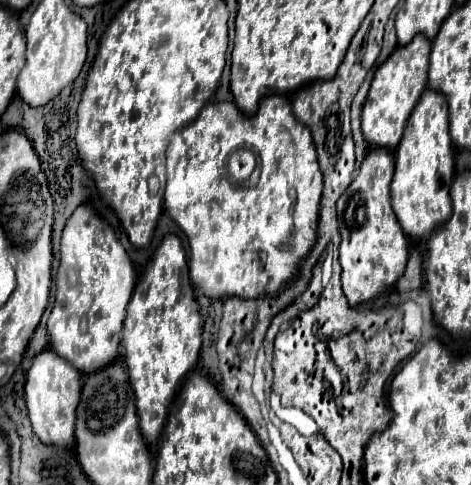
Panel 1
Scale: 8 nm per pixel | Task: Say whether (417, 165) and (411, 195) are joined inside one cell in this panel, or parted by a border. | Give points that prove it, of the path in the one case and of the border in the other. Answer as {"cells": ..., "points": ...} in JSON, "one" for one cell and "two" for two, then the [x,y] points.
{"cells":"one","points":[[413,195]]}

